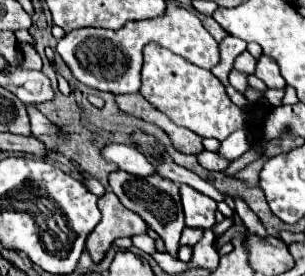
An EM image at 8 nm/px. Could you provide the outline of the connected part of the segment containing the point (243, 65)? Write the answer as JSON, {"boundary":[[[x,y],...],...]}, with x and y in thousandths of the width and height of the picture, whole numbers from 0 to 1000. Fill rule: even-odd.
{"boundary":[[[797,185],[790,199],[777,199],[777,214],[764,228],[764,250],[797,257],[797,264],[830,264],[836,236],[843,236],[843,214],[816,185]]]}

